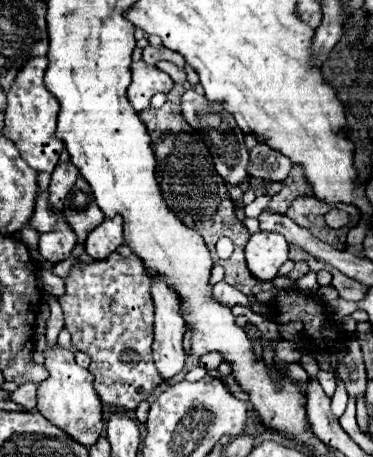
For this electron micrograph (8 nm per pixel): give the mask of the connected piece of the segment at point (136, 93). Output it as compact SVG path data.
M142 60L132 62L132 84L128 88L128 100L136 112L148 108L150 98L156 92L168 92L172 86L174 82L166 72Z

